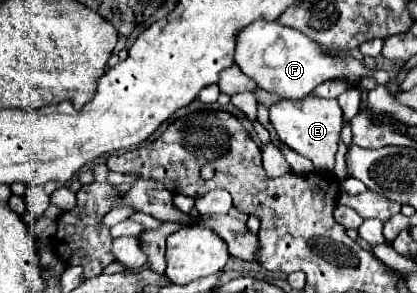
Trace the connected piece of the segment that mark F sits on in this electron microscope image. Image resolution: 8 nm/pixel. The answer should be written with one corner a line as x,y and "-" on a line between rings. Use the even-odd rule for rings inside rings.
254,21
244,27
236,35
234,63
244,75
254,79
258,87
276,93
282,99
302,99
328,79
346,79
352,87
368,91
376,87
376,81
372,79
372,69
364,67
358,59
354,59
352,55
332,57
318,43
296,29
280,25
278,21

